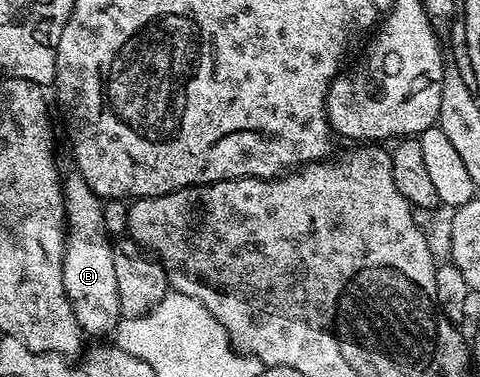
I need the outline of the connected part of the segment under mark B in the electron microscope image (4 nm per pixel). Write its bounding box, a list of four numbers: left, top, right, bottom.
[62,173,121,336]

